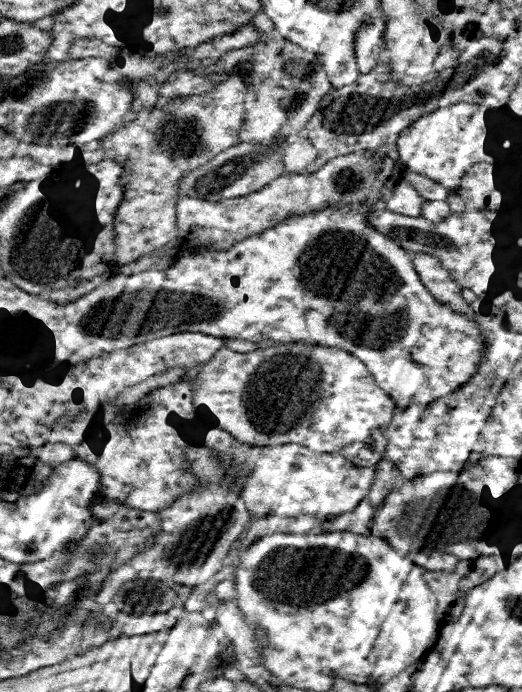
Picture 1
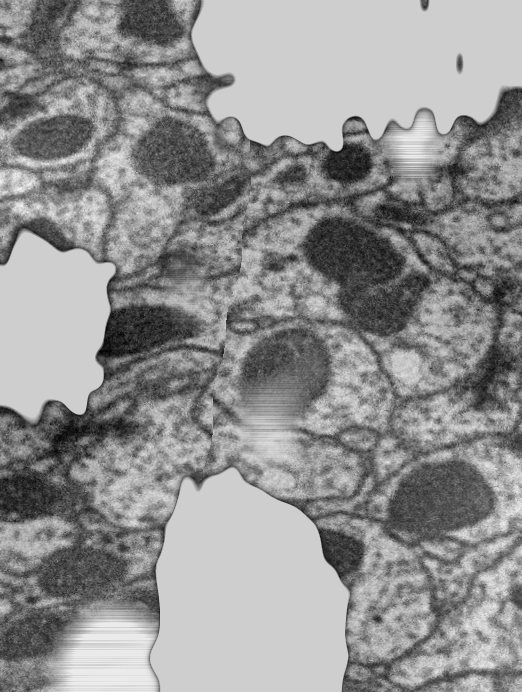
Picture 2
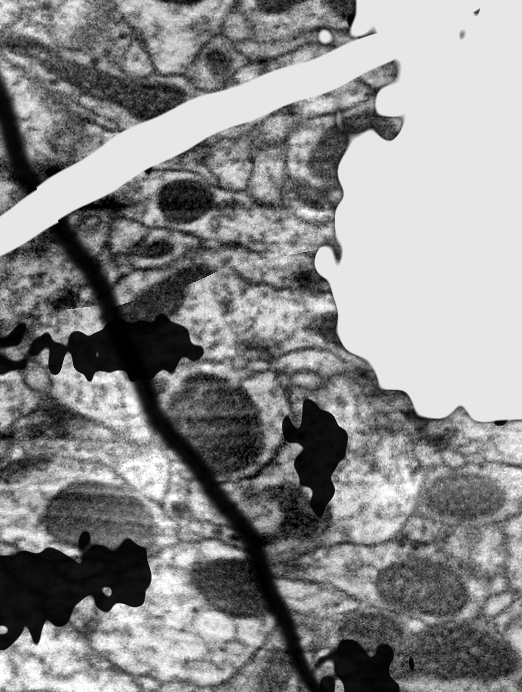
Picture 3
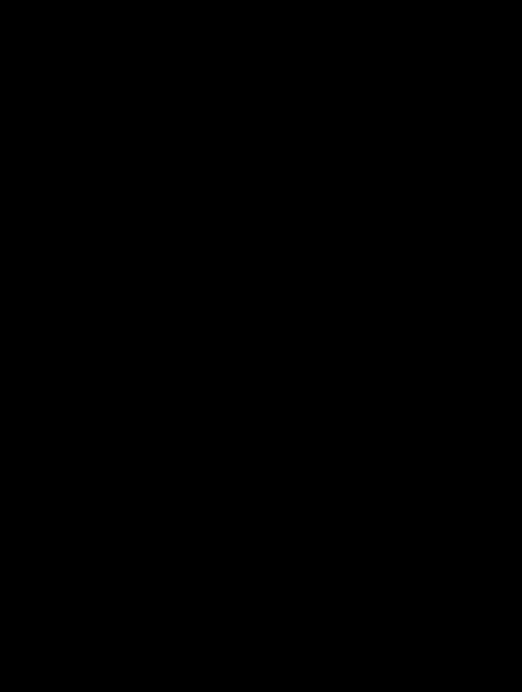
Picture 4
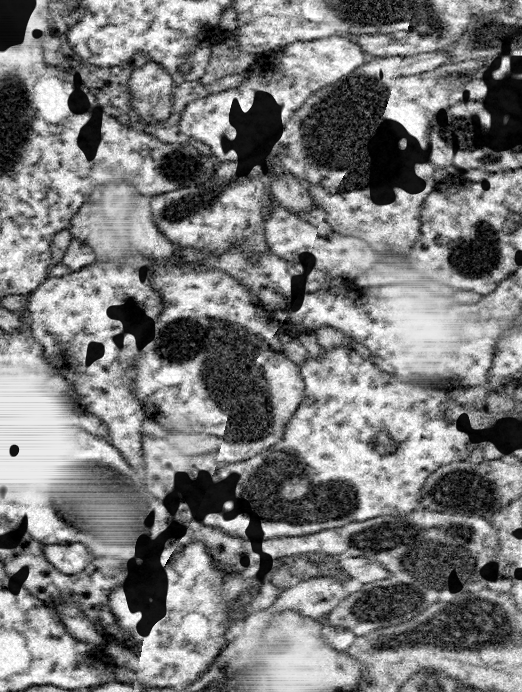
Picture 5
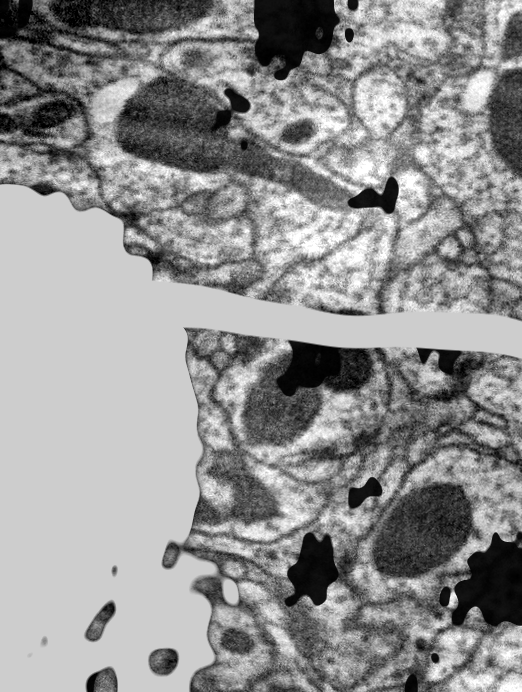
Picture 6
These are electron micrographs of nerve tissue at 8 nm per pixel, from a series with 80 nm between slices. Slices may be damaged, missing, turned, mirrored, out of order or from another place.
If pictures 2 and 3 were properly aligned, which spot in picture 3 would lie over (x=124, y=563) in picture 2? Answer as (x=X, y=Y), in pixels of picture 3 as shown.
(x=379, y=581)

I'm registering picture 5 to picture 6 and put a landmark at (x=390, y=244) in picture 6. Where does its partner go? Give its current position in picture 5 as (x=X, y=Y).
(x=139, y=252)

